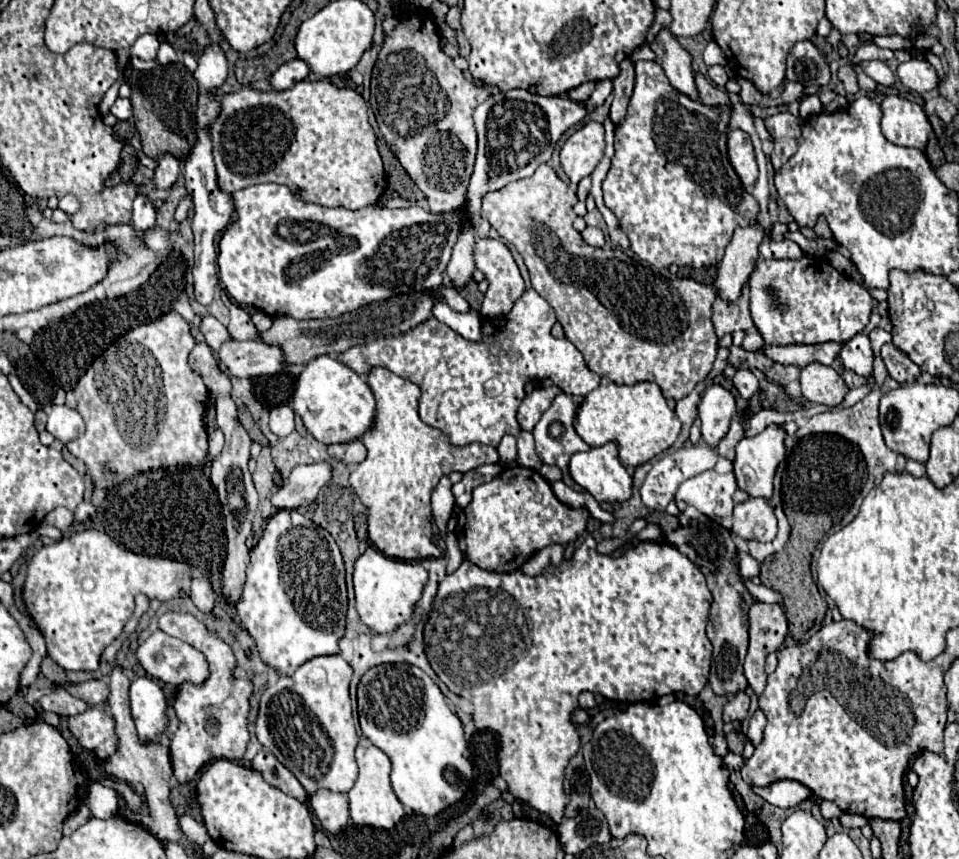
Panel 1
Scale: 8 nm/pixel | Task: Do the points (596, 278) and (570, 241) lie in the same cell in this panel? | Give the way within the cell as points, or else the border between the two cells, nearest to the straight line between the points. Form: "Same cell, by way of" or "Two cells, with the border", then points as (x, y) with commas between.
Same cell, by way of (587, 253)

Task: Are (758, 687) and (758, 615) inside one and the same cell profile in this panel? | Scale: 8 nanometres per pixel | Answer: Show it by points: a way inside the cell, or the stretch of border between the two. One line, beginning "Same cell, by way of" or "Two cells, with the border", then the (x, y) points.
Same cell, by way of (759, 681)

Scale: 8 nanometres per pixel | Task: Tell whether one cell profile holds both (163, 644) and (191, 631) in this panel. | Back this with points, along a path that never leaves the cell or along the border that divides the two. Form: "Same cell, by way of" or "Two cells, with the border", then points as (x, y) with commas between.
Two cells, with the border (156, 628), (173, 637), (177, 637), (177, 639), (187, 641), (195, 649), (203, 652), (209, 667)

